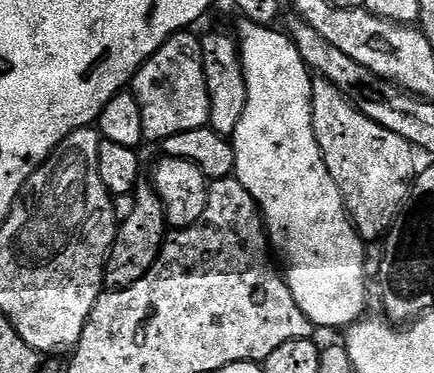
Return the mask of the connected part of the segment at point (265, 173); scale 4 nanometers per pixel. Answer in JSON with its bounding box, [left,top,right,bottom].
[232,20,367,330]

